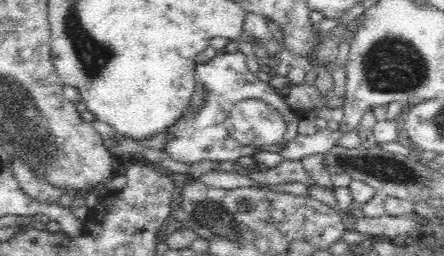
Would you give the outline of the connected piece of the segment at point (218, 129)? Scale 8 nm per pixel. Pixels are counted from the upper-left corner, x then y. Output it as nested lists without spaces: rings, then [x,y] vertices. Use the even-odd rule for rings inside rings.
[[[241,52],[216,55],[205,63],[197,64],[195,73],[195,81],[204,85],[206,96],[197,108],[191,107],[191,109],[188,109],[165,132],[169,135],[169,138],[164,151],[170,159],[189,165],[201,161],[215,161],[217,163],[231,161],[237,163],[240,157],[253,156],[262,150],[280,153],[285,144],[298,134],[300,114],[286,105],[278,94],[278,89],[271,86],[269,82],[259,80],[255,73],[251,73],[247,68],[245,56]],[[251,98],[268,103],[284,117],[286,132],[281,143],[271,147],[257,148],[254,145],[241,145],[229,135],[225,127],[225,119],[227,119],[229,112],[239,101]]]

